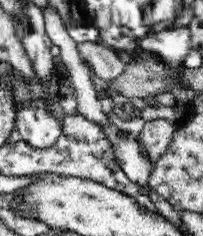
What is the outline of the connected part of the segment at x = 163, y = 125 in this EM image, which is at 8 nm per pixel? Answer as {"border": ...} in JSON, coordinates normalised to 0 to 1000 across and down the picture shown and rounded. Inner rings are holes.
{"border":[[[764,504],[714,513],[704,547],[675,576],[670,597],[685,606],[685,631],[704,665],[759,703],[759,695],[803,661],[842,602],[852,555],[867,530],[818,504]]]}

